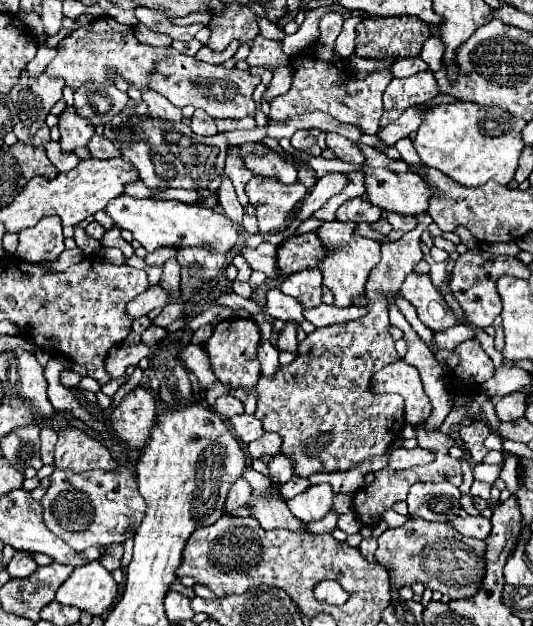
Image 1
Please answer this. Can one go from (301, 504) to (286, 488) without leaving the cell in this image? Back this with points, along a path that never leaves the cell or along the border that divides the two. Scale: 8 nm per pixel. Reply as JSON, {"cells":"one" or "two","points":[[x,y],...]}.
{"cells":"two","points":[[285,500],[292,499],[292,497],[296,497],[296,495],[301,495],[302,493],[304,493],[304,491],[307,491],[310,488],[310,485]]}

